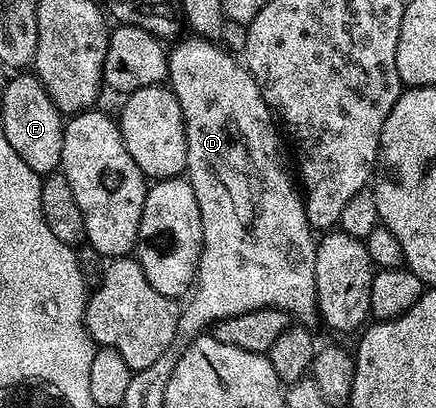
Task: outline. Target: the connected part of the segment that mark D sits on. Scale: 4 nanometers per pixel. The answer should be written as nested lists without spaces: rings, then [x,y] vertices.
[[[195,35],[183,36],[175,49],[169,50],[166,59],[166,71],[168,74],[168,87],[176,95],[180,103],[182,118],[186,124],[186,168],[184,170],[187,181],[196,195],[197,206],[200,207],[201,227],[202,227],[202,255],[199,261],[199,267],[196,274],[196,290],[190,303],[183,306],[178,317],[178,332],[187,337],[195,336],[203,332],[204,327],[209,328],[214,322],[225,320],[230,317],[243,315],[250,311],[260,308],[281,309],[295,318],[297,322],[310,327],[313,322],[317,322],[317,303],[318,296],[315,291],[315,259],[317,246],[317,236],[315,235],[313,225],[307,218],[305,202],[297,191],[295,182],[286,171],[282,159],[282,139],[278,135],[277,129],[272,123],[274,115],[267,106],[266,100],[260,95],[259,88],[256,87],[255,79],[241,62],[237,61],[221,49],[222,45],[206,41],[202,37]]]

